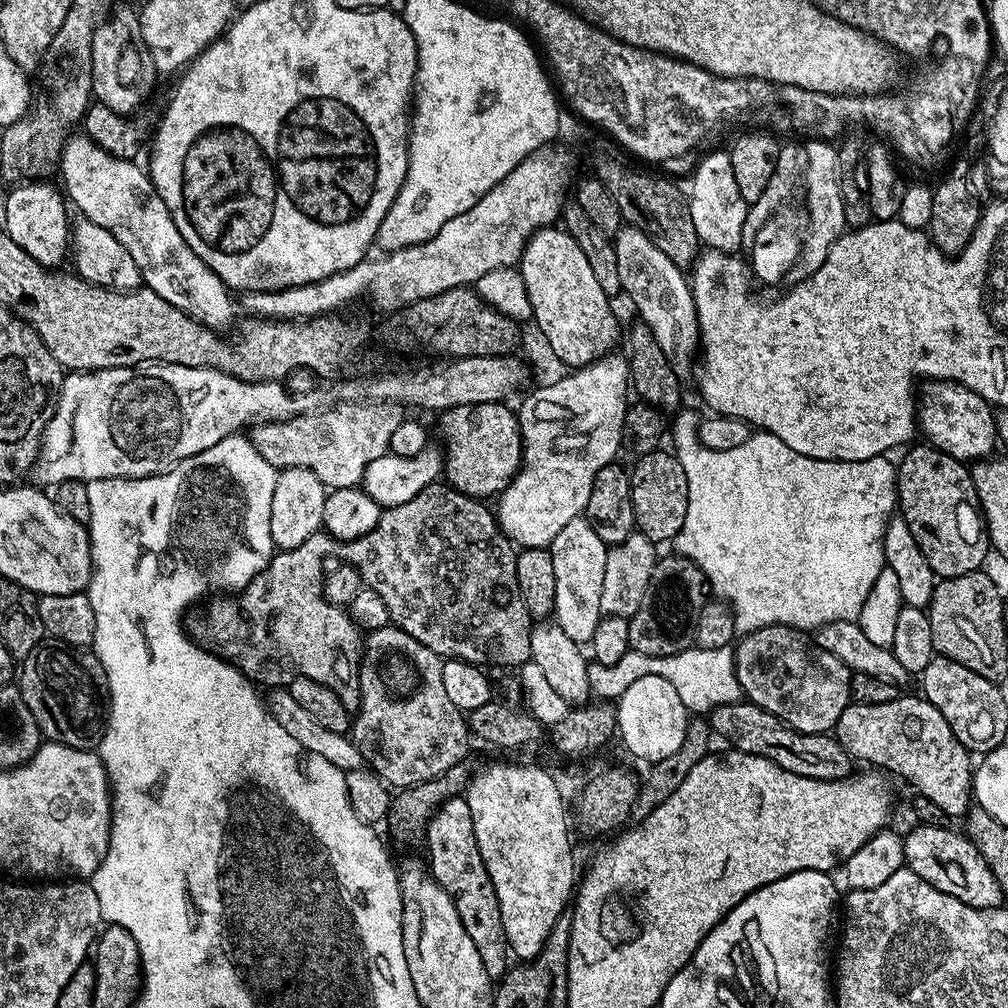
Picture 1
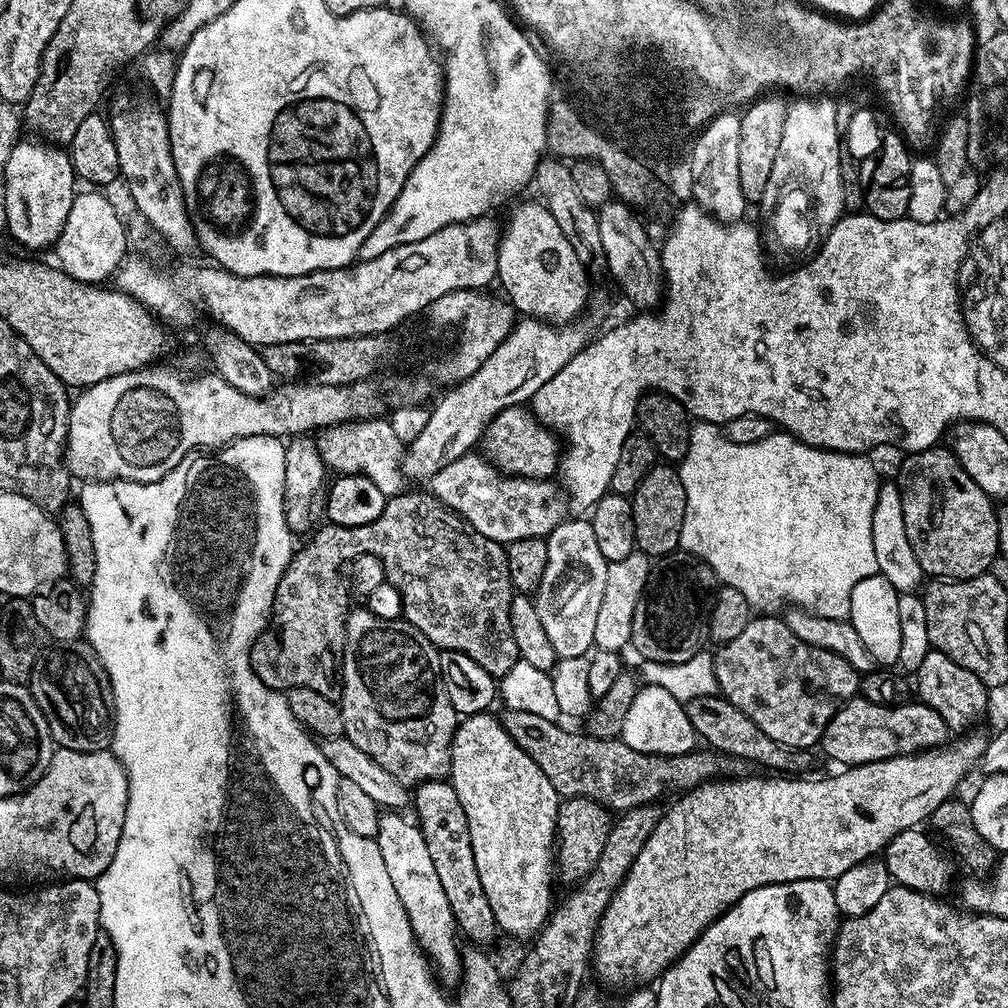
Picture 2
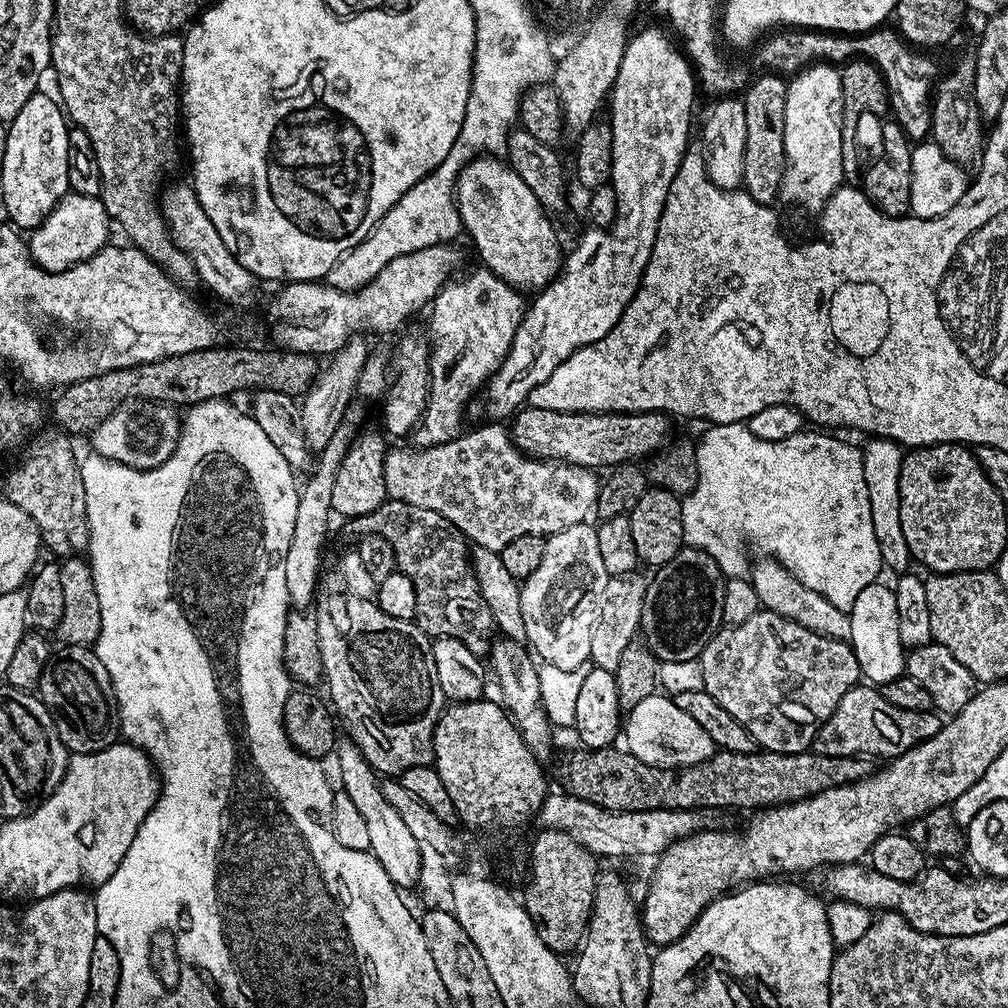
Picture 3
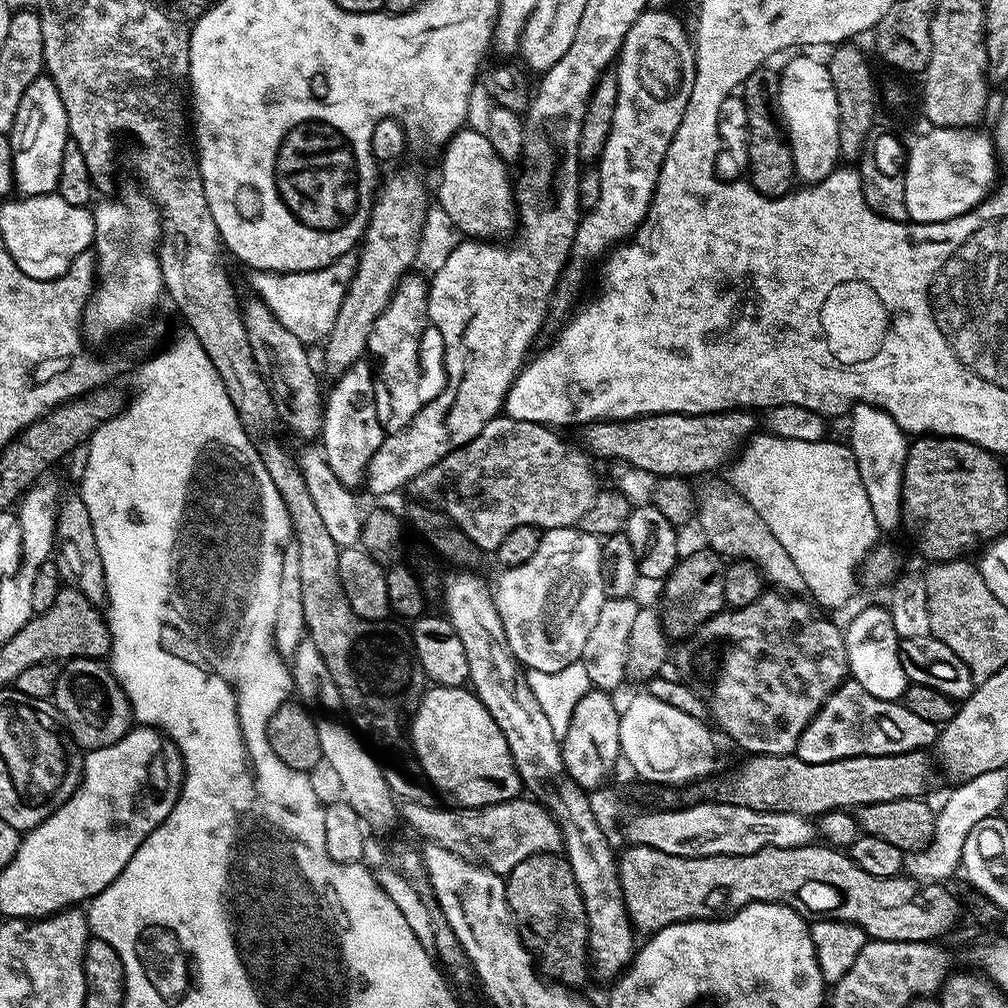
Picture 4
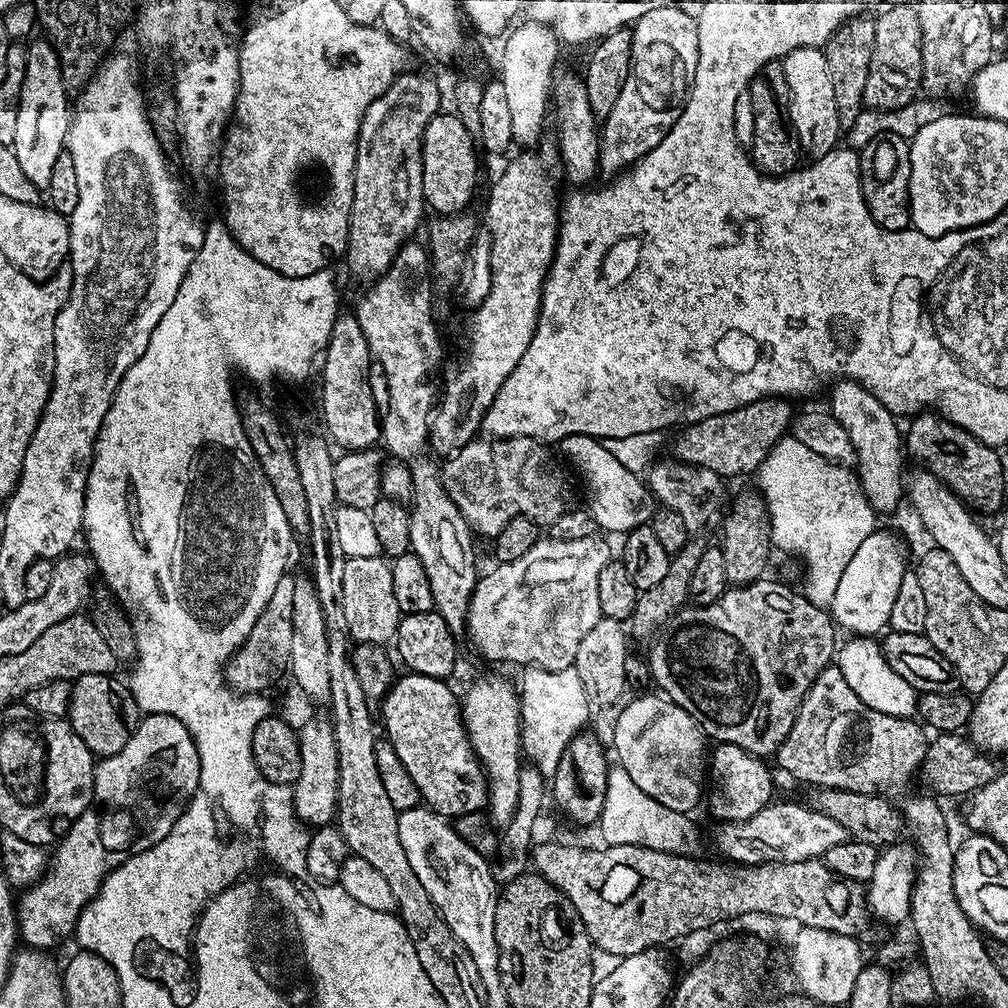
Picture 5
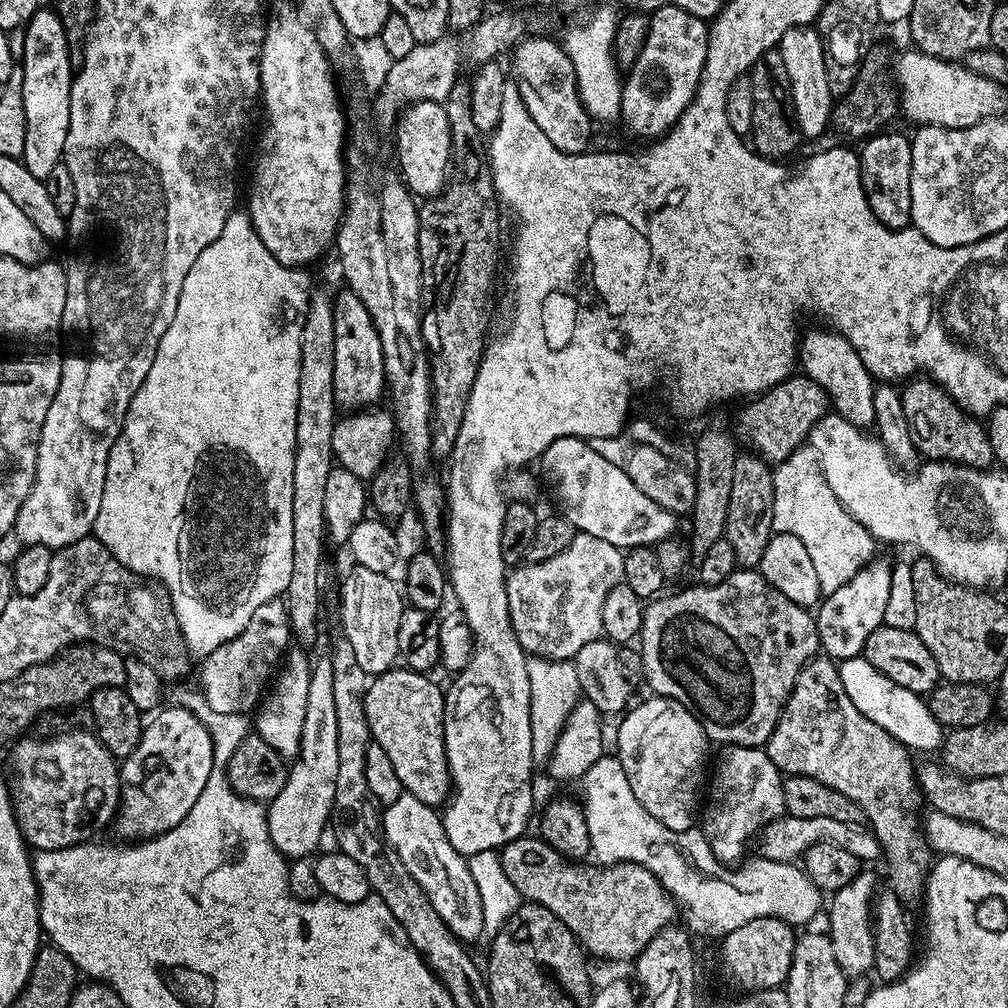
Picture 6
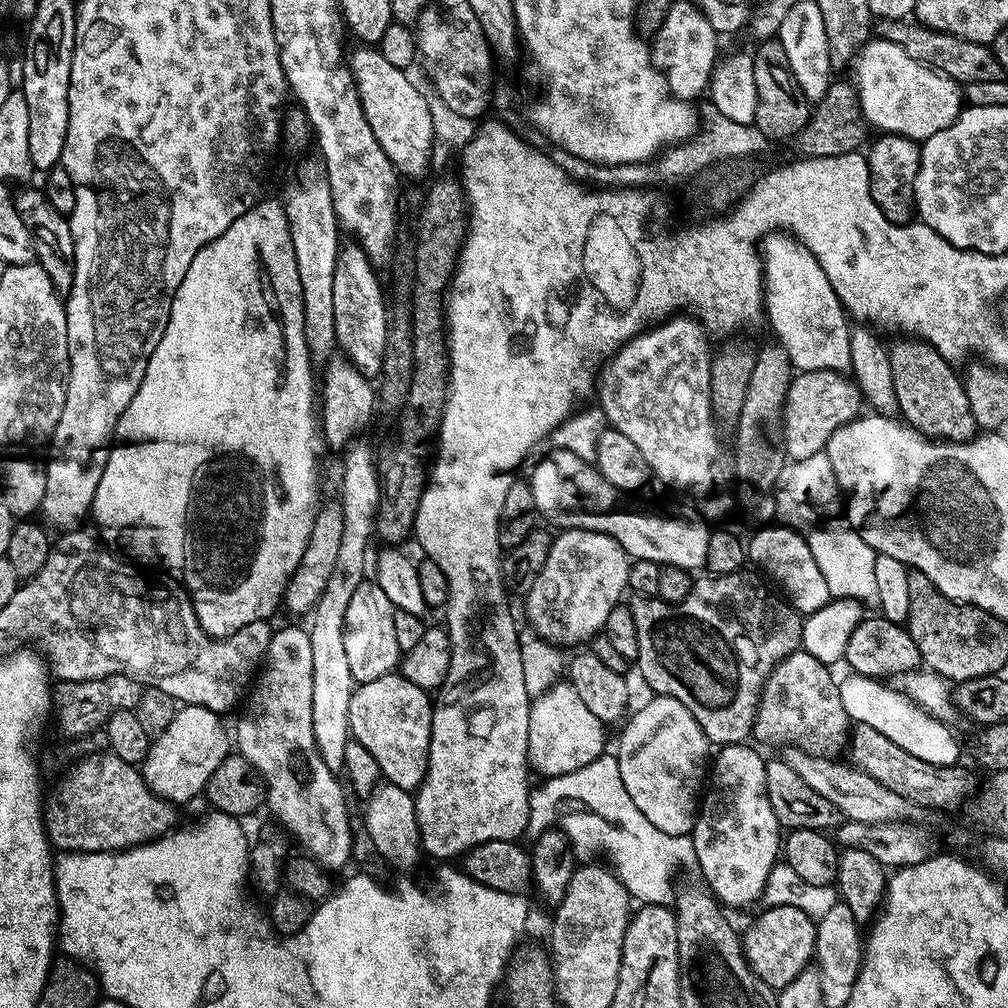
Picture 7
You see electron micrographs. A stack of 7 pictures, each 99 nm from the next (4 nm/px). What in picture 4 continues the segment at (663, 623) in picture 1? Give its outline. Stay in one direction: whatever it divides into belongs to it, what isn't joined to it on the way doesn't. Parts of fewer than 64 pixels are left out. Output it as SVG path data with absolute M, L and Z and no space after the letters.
M703 550L692 552L677 563L668 577L663 581L664 608L659 609L664 623L664 633L670 638L687 638L700 628L712 616L717 616L725 607L724 570L725 561L719 552Z

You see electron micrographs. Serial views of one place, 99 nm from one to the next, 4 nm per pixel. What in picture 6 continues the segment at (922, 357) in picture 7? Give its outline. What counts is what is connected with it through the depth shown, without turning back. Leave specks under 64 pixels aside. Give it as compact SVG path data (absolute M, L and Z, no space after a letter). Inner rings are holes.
M912 378L900 392L910 438L921 457L929 461L943 460L964 464L967 468L991 469L994 464L987 427L968 412L944 387L931 378ZM905 387L905 388L904 388Z

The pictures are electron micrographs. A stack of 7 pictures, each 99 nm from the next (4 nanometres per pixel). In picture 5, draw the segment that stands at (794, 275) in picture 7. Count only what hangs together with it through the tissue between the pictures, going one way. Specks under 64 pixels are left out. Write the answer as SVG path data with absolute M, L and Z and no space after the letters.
M840 378L831 385L831 388L830 411L832 417L844 427L850 438L854 464L858 469L860 489L864 491L868 505L877 514L894 511L900 504L900 498L902 502L902 497L905 495L905 473L904 468L901 468L902 458L904 459L901 425L899 428L895 424L897 421L894 419L894 414L890 410L886 410L886 406L882 402L878 402L878 398L874 398L874 394L870 394L870 390L863 388L859 380Z

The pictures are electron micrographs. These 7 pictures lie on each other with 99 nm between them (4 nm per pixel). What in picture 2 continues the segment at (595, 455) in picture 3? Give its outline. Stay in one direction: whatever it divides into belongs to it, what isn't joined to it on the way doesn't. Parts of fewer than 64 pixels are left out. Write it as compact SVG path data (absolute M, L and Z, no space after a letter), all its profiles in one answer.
M519 404L503 408L488 423L482 437L482 448L483 446L482 452L488 463L499 468L505 476L547 480L557 475L560 466L562 444L557 433L544 421L538 420L531 410Z

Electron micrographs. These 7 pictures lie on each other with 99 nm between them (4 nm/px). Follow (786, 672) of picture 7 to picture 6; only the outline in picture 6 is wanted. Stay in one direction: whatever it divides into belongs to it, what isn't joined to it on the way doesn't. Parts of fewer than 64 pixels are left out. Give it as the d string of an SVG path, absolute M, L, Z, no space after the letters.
M813 658L804 665L794 682L792 692L780 711L778 722L770 734L766 745L770 762L789 776L814 778L853 800L863 810L867 823L880 843L883 859L888 859L888 880L890 891L900 903L911 906L924 894L924 881L934 863L934 853L928 846L928 839L918 827L918 816L912 811L922 804L920 786L916 783L916 768L910 757L909 749L899 744L878 722L870 722L846 694L842 686L837 661L827 658Z

